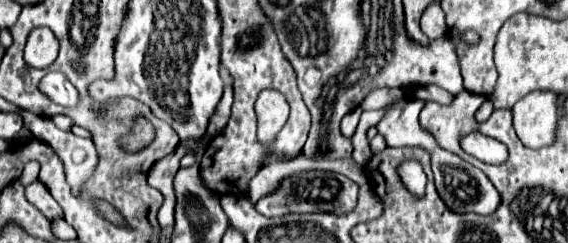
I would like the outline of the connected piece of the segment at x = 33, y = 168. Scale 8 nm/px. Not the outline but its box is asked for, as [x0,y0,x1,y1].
[20,161,40,186]

